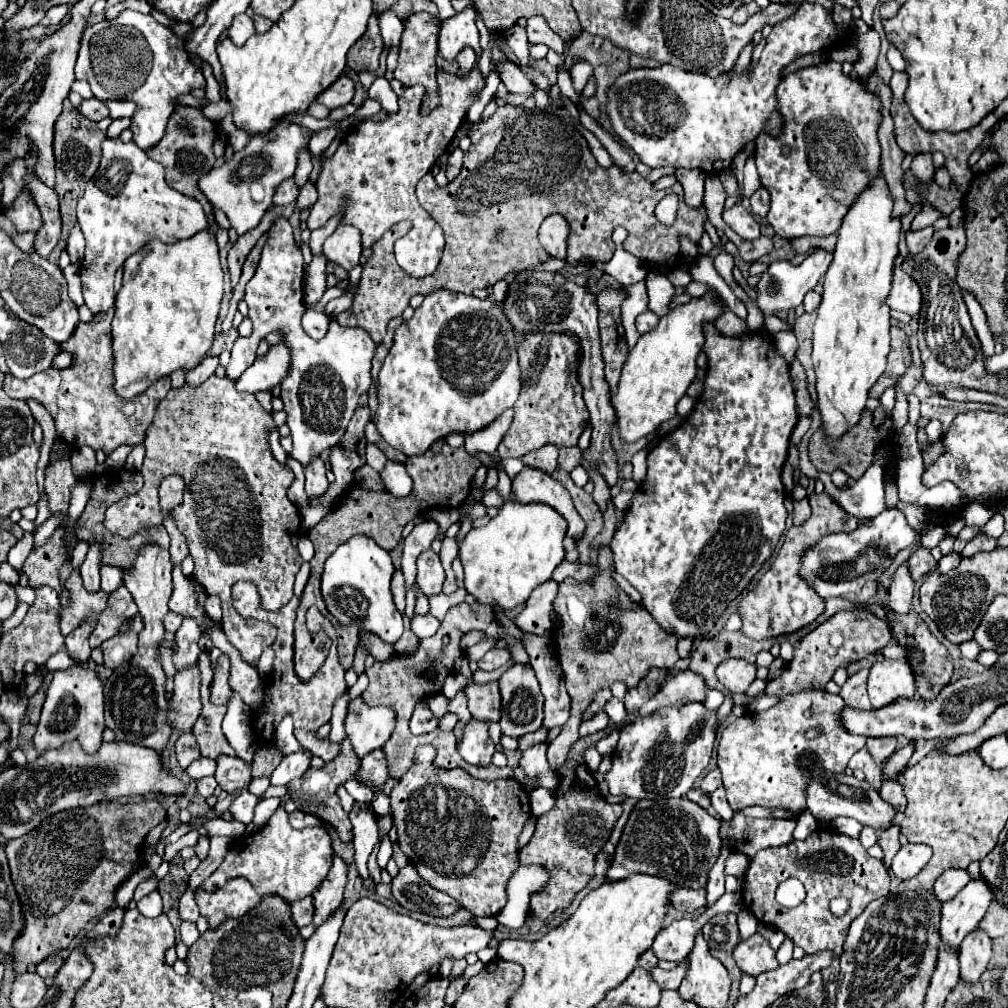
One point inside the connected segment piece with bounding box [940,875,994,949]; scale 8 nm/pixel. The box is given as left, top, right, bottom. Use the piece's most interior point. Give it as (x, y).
(959, 916)

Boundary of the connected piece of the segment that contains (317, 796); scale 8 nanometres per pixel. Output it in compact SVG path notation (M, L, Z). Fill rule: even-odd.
M346 737L346 739L340 743L340 751L338 751L336 759L324 763L322 769L308 769L308 771L300 777L300 781L292 781L292 783L288 785L290 795L294 797L294 803L298 805L298 809L304 811L304 813L312 813L312 815L316 815L316 817L320 817L320 819L332 823L332 825L338 829L338 835L340 835L342 841L348 841L348 839L352 837L352 823L350 823L348 815L344 813L344 809L342 809L342 805L340 805L340 799L338 799L338 795L336 795L336 787L338 787L342 781L346 781L346 779L354 779L354 771L358 769L358 763L360 763L360 761L358 761L358 757L356 757L354 751L352 751L350 737Z

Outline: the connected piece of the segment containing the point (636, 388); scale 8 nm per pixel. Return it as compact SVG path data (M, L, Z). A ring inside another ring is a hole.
M708 291L702 297L672 309L660 319L656 329L638 339L636 347L628 353L618 391L610 397L616 409L622 441L638 441L676 415L676 403L686 395L686 389L696 379L696 357L702 351L706 339L704 323L714 323L722 311L722 297Z

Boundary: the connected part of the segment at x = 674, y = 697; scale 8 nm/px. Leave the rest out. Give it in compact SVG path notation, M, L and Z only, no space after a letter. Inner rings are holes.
M686 669L678 671L674 677L670 677L662 691L658 693L658 699L648 701L642 705L642 715L648 715L654 711L654 707L664 707L664 705L680 705L680 703L690 703L690 701L706 701L708 695L708 685L702 675Z

